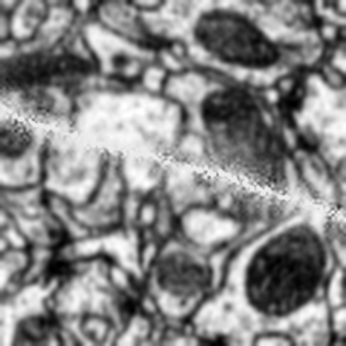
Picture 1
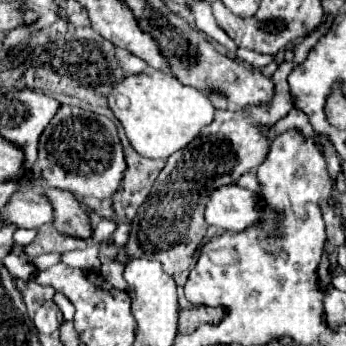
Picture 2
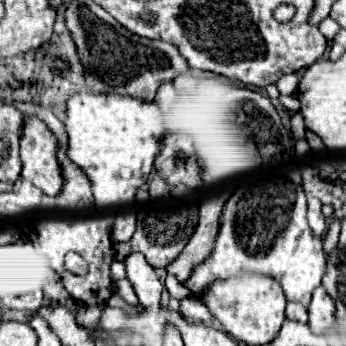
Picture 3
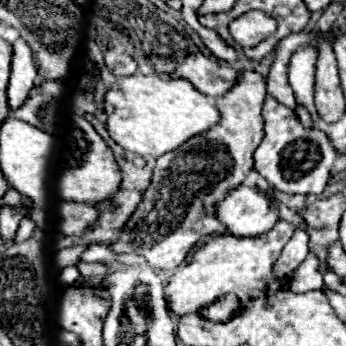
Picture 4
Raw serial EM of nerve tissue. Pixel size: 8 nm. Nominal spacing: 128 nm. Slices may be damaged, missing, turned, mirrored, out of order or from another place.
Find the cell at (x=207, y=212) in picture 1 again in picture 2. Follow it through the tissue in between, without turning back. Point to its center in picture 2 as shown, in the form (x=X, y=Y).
(x=232, y=208)

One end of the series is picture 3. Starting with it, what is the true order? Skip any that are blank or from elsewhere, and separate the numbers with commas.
3, 1, 2, 4

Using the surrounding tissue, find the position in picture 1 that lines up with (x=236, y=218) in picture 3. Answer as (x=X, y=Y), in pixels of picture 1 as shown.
(x=253, y=279)

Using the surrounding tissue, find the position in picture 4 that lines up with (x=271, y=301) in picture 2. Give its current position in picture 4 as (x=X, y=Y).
(x=259, y=300)

